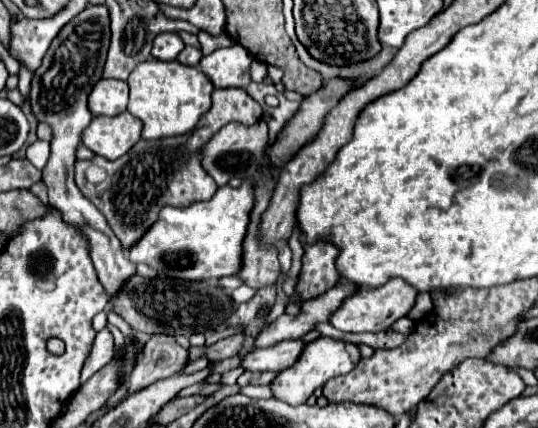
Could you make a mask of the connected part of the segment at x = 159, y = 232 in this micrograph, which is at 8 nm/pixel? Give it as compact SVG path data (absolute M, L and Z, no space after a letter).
M244 180L240 188L222 186L216 194L206 202L192 202L190 206L164 206L160 210L158 222L150 226L150 230L134 242L128 250L128 258L134 264L146 264L154 268L158 274L166 274L170 278L186 278L186 280L218 280L222 276L234 276L240 270L240 254L242 240L246 234L250 210L254 206L254 184L252 180Z

